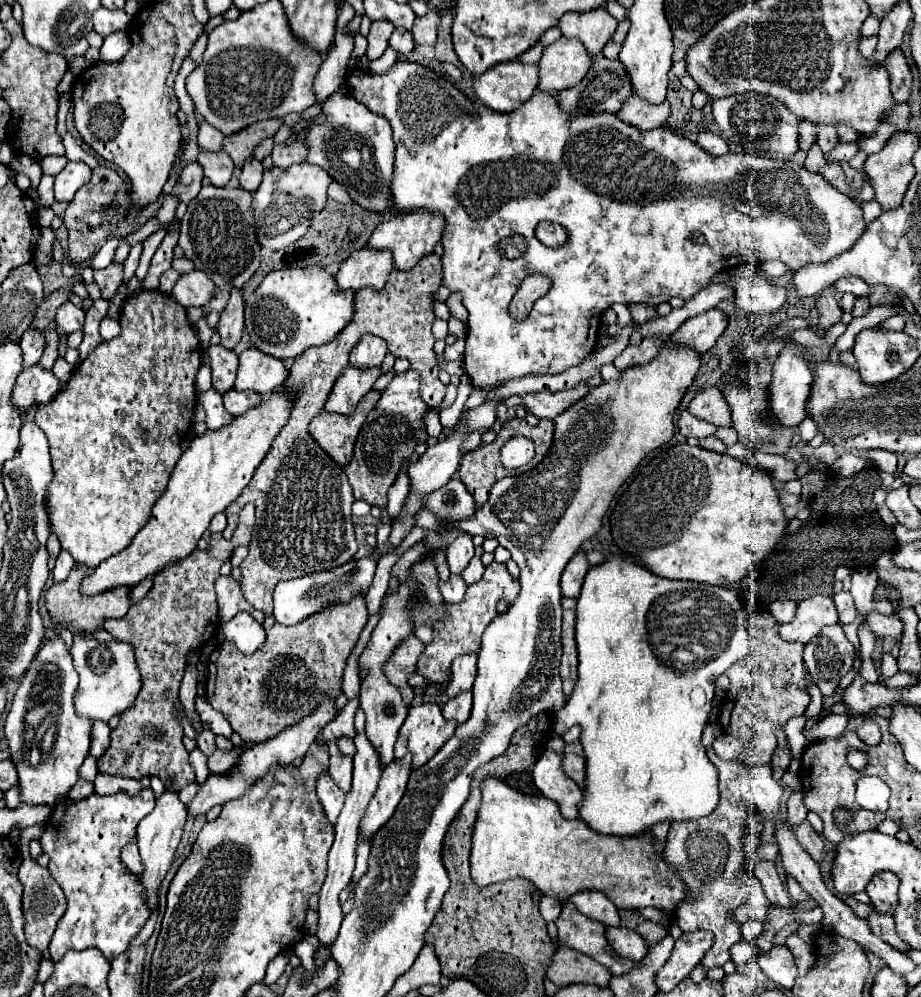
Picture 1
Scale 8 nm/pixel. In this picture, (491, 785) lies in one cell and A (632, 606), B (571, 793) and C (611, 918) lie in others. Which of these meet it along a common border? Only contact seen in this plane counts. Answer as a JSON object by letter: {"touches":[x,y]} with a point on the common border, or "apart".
{"A":{"touches":[611,834]},"B":{"touches":[558,807]},"C":{"touches":[600,892]}}

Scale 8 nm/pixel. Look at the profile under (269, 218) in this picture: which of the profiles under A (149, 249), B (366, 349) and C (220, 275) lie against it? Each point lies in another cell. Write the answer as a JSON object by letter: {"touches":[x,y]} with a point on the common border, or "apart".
{"A":"apart","B":"apart","C":{"touches":[254,223]}}

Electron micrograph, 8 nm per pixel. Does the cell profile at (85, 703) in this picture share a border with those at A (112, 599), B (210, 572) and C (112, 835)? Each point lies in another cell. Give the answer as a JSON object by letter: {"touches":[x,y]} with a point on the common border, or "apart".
{"A":{"touches":[83,632]},"B":{"touches":[138,670]},"C":"apart"}

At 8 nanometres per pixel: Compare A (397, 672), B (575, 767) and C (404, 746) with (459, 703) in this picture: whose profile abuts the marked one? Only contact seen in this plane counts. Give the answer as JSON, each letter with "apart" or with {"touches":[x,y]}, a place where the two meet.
{"A":"apart","B":"apart","C":{"touches":[447,718]}}

